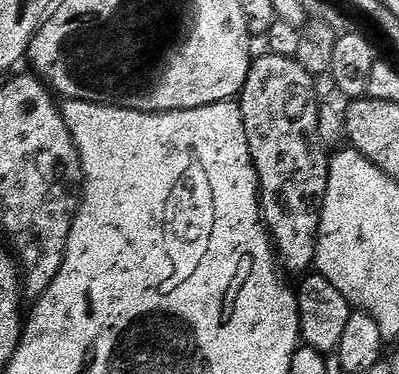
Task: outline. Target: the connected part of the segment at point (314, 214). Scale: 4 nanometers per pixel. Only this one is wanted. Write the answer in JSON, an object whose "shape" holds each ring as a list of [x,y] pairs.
{"shape":[[[270,51],[264,54],[264,57],[256,56],[252,60],[249,79],[245,79],[245,87],[237,100],[245,123],[245,135],[249,139],[249,151],[253,155],[253,163],[259,176],[259,208],[263,211],[263,223],[271,235],[278,264],[288,274],[291,272],[303,275],[315,263],[321,211],[329,179],[329,153],[319,137],[321,99],[315,90],[315,81],[311,78],[310,71],[302,65],[302,60],[282,57]]]}

